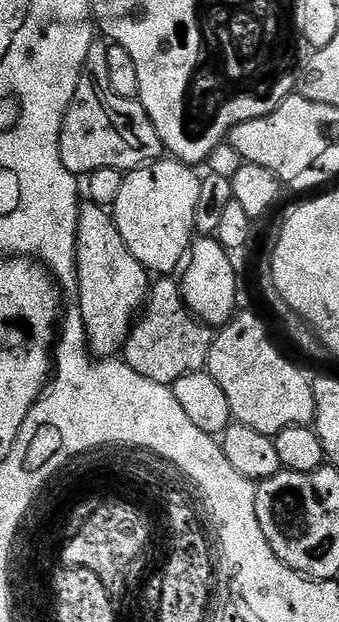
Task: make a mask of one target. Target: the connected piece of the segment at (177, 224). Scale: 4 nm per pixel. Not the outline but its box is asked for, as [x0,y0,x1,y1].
[113,158,201,274]

